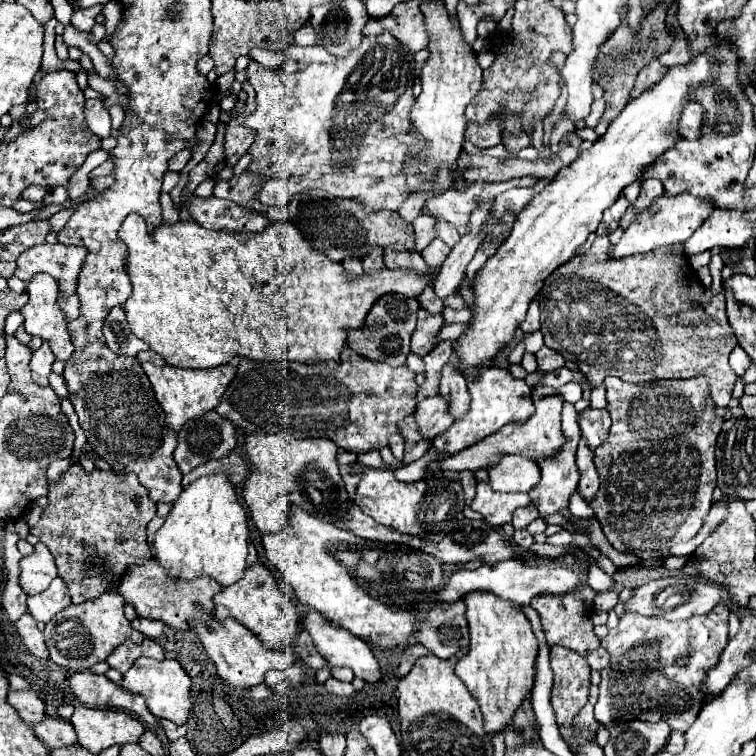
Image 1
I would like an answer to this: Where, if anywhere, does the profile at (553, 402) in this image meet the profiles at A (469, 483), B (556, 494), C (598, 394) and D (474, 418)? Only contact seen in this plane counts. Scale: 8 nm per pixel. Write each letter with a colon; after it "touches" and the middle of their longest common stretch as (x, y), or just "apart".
A: touches (459, 471)
B: touches (562, 435)
C: apart
D: touches (497, 430)

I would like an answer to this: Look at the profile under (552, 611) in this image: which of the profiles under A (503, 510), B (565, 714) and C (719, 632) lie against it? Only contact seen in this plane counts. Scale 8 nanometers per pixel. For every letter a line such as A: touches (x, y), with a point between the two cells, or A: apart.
A: apart
B: touches (573, 651)
C: touches (607, 653)

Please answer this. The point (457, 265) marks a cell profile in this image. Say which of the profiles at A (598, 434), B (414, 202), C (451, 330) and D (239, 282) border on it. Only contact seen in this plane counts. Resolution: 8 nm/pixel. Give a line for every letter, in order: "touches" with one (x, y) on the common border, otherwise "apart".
A: apart
B: apart
C: apart
D: touches (436, 275)

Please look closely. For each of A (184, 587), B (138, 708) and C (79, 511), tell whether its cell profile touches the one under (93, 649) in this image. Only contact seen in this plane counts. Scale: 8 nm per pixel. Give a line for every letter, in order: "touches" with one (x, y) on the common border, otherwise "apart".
A: touches (120, 594)
B: touches (80, 670)
C: touches (92, 598)

